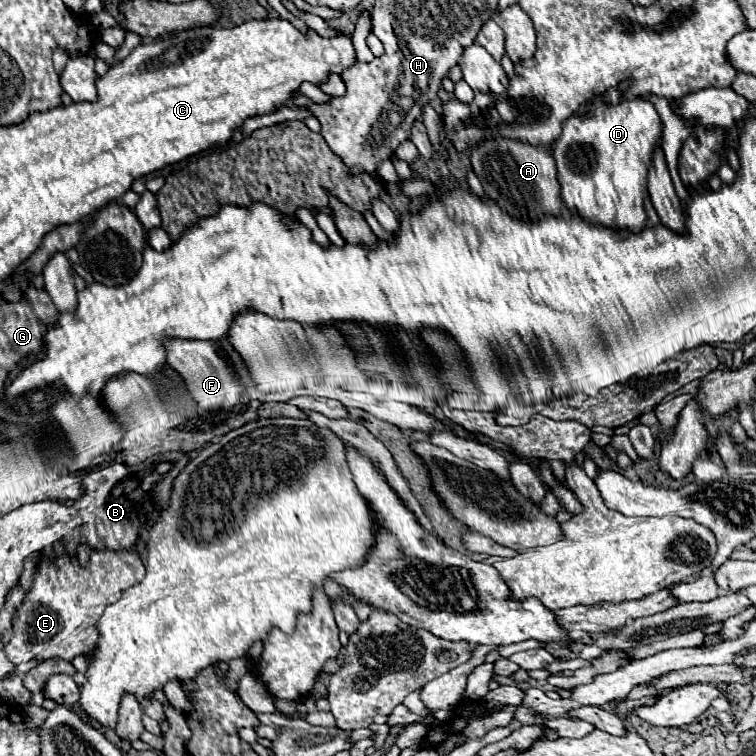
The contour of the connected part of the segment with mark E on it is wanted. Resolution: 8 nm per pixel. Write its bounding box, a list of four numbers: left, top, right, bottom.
[7,544,145,664]

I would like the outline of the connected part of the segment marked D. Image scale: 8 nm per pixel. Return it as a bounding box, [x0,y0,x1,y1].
[551,98,661,234]

